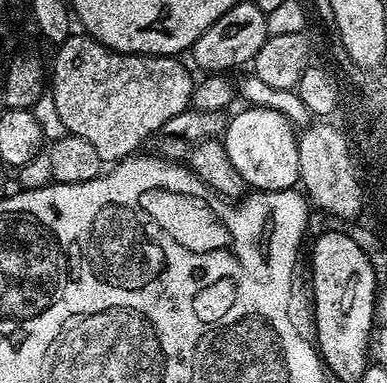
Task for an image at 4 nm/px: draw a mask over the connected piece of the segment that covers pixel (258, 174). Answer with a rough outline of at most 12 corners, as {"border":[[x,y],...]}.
{"border":[[246,106],[225,126],[231,165],[259,191],[298,186],[298,132]]}

